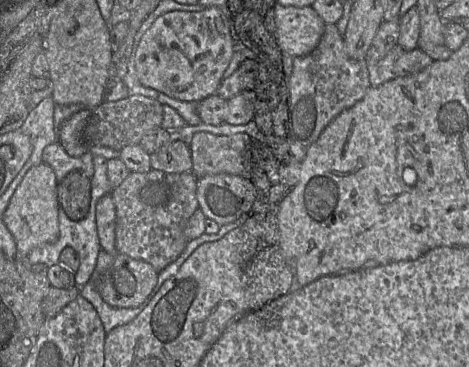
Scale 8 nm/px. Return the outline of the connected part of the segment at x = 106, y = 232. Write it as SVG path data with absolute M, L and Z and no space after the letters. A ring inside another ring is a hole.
M111 194L102 196L96 205L96 228L100 248L116 256L115 246L116 210Z

